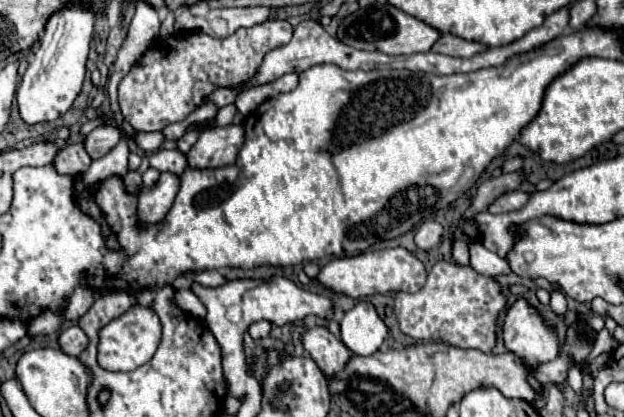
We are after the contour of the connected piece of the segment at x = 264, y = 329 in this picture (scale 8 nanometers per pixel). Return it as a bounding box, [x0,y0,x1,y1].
[248,320,272,338]

